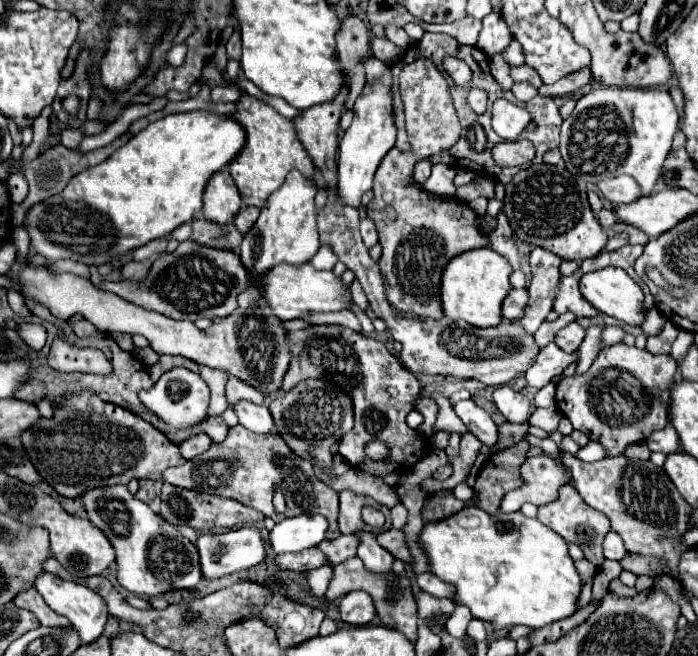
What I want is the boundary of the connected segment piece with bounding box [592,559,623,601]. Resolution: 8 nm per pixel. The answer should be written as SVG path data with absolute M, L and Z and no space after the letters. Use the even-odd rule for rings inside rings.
M605 560L593 581L592 600L598 601L607 592L610 582L622 572L619 561Z

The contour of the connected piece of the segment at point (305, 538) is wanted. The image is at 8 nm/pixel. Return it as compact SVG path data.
M299 514L275 524L269 534L269 542L277 554L303 552L307 548L319 546L325 540L327 526L329 522L321 514Z

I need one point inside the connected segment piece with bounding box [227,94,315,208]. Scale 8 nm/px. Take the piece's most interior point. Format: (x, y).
(272, 150)

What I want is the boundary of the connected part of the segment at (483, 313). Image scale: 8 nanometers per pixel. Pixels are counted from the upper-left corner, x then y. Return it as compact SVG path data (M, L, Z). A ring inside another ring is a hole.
M479 248L463 256L457 256L455 260L451 260L451 264L447 264L447 272L443 272L441 300L445 316L465 320L477 328L489 328L499 324L503 320L501 304L513 288L509 284L509 276L511 276L509 260L491 248Z

